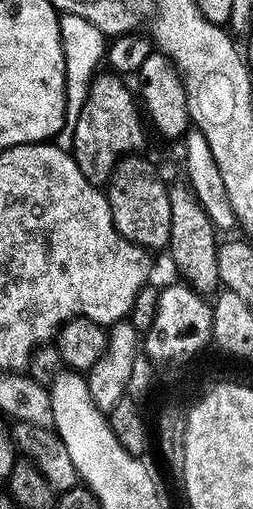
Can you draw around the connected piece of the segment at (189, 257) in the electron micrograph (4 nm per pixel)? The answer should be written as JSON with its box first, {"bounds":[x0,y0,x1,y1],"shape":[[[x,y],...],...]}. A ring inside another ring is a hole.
{"bounds":[166,183,221,295],"shape":[[[187,183],[172,185],[170,195],[170,239],[166,246],[166,253],[172,256],[176,269],[183,280],[193,286],[198,293],[212,295],[221,288],[218,273],[218,230],[206,211],[198,203],[192,186]]]}

